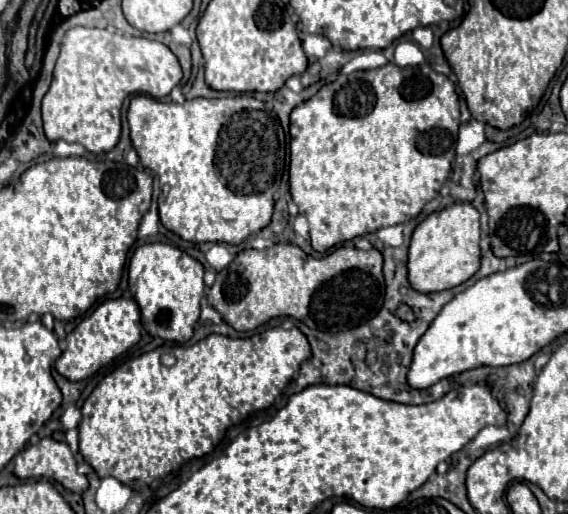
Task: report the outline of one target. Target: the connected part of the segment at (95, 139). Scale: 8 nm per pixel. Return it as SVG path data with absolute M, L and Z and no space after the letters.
M72 27L64 37L66 39L62 41L62 51L54 67L52 85L42 99L42 121L48 141L64 139L66 143L80 143L90 153L108 153L116 147L120 137L120 109L124 99L134 93L148 93L154 99L162 99L182 79L182 69L176 55L158 41L90 27Z

